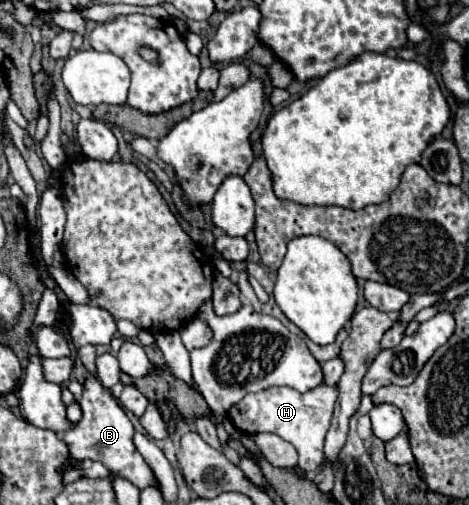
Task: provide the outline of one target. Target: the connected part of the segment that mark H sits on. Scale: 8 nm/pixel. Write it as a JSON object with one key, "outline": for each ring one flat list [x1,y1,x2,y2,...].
{"outline":[[329,385,315,387,307,393,293,391,291,387,269,387,265,391,245,395,245,399,241,399,241,403,237,403,231,411,231,419,233,425,245,435,277,433,281,439,289,441,299,453,297,467,305,473,315,471,323,463,323,439,331,423,335,399,337,389]]}

